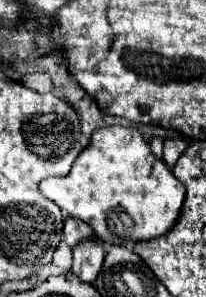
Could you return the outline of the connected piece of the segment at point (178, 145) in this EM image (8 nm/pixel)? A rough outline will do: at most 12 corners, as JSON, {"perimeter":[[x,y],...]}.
{"perimeter":[[167,138],[163,142],[163,162],[173,168],[185,152],[183,138]]}

